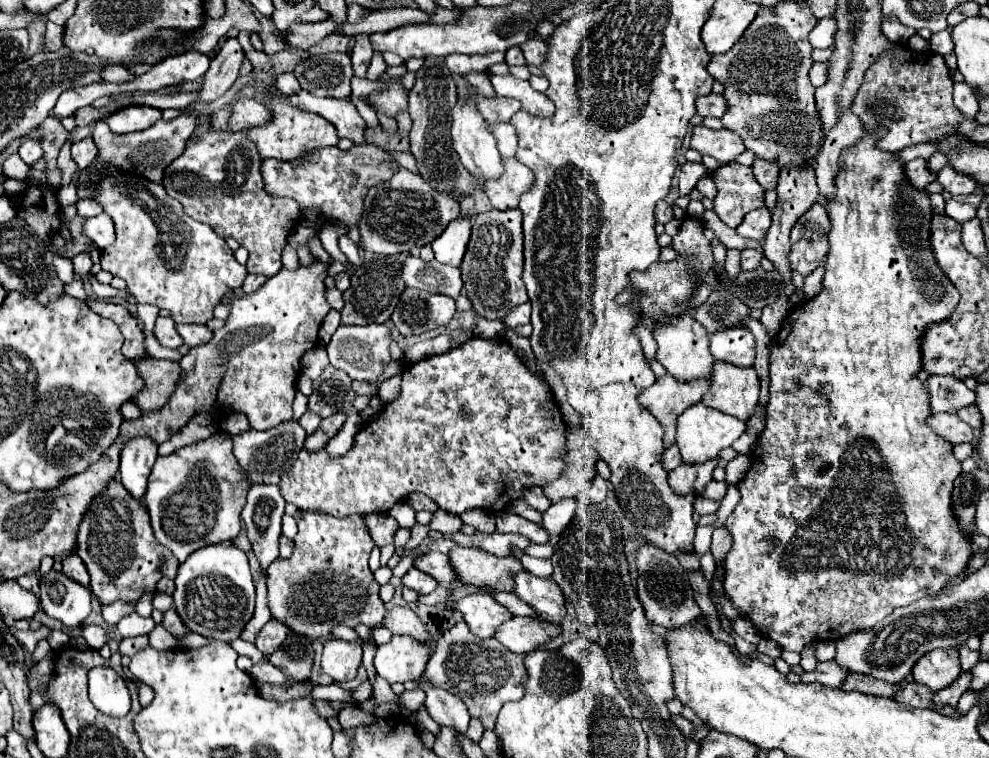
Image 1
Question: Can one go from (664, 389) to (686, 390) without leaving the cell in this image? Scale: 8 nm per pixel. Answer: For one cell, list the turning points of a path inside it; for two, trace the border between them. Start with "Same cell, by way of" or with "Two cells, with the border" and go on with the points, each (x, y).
Same cell, by way of (675, 389)

